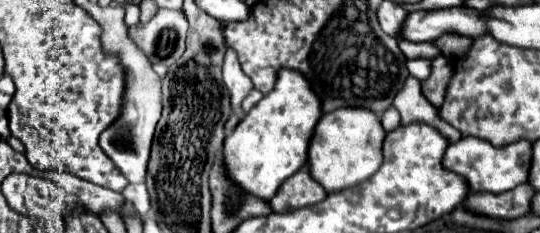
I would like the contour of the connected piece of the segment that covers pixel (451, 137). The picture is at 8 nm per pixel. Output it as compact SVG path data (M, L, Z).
M410 78L406 82L406 86L396 94L394 108L400 112L402 124L412 124L412 122L430 124L432 128L440 130L440 134L446 136L448 142L456 142L462 136L460 132L456 132L456 128L450 128L450 124L446 124L440 118L438 108L430 104L424 97L416 78Z

